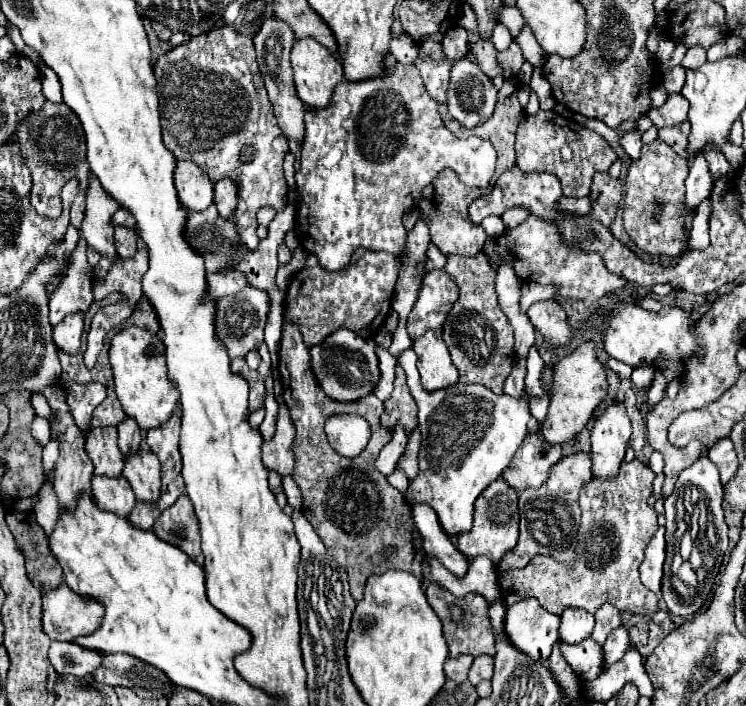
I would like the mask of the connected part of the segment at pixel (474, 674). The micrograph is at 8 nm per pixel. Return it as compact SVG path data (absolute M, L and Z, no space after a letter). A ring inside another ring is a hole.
M479 655L473 659L473 665L469 669L469 681L471 685L477 685L483 679L491 679L493 675L493 657L491 655Z

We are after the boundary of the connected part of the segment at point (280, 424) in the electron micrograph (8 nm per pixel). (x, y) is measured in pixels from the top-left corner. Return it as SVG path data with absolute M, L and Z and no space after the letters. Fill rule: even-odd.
M279 405L279 415L277 415L277 429L275 437L271 441L263 443L263 465L269 471L277 471L279 475L291 475L295 459L293 459L293 445L295 439L295 427L289 417L287 405Z

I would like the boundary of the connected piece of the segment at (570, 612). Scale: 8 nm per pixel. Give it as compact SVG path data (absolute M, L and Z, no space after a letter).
M565 609L561 613L559 635L563 641L579 643L579 641L591 637L593 625L595 625L595 619L591 613L583 611L583 609Z

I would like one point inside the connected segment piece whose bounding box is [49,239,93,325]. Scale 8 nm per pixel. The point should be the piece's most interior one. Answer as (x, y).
(73, 295)

